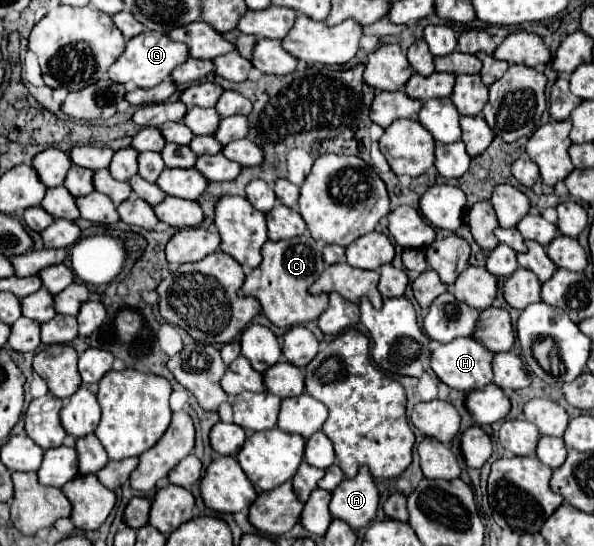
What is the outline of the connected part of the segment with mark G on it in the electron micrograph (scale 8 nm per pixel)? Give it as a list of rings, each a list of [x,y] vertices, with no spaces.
[[[145,30],[127,42],[125,52],[117,58],[117,62],[109,68],[107,74],[113,82],[121,82],[121,84],[135,82],[139,88],[153,88],[153,86],[161,84],[163,80],[171,78],[171,72],[179,64],[183,64],[187,58],[189,58],[189,52],[187,52],[185,44],[171,40],[165,32]]]

